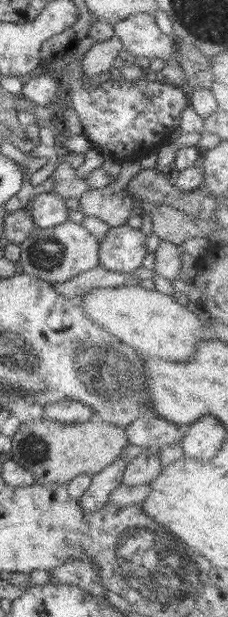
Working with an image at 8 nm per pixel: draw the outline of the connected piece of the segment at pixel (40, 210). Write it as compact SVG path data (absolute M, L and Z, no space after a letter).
M51 192L40 193L25 203L23 210L31 212L33 222L39 228L51 228L69 221L69 207L62 197Z

